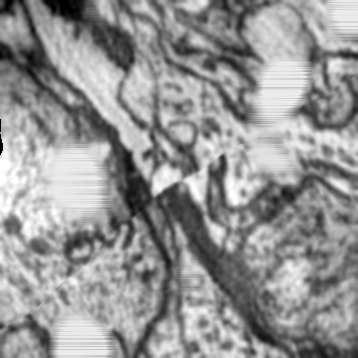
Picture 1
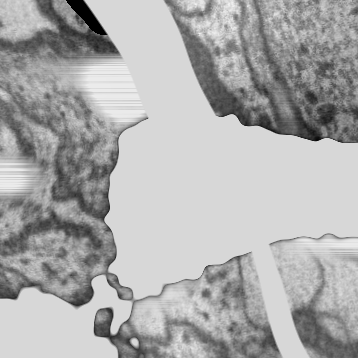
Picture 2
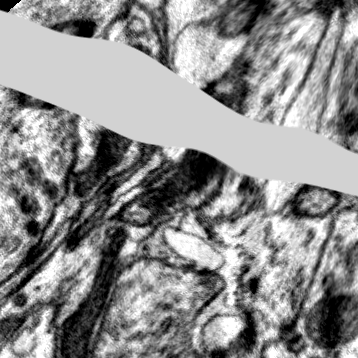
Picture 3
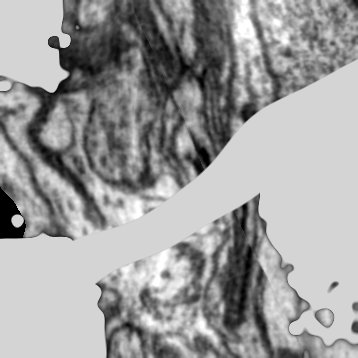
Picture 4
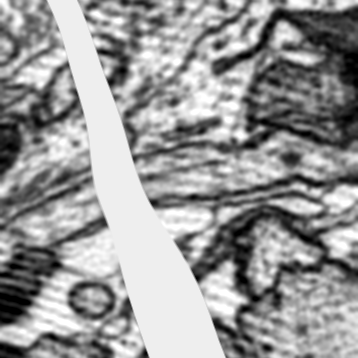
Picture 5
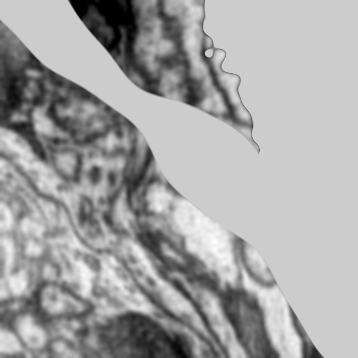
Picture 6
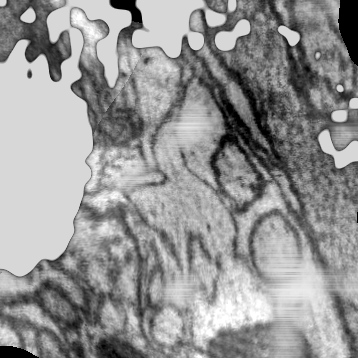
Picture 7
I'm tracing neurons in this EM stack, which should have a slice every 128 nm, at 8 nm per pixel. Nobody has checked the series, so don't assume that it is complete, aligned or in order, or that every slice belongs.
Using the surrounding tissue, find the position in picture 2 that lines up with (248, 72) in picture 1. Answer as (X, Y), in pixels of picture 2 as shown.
(147, 335)

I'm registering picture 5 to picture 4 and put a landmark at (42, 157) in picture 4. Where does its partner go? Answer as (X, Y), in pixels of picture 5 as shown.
(264, 11)

